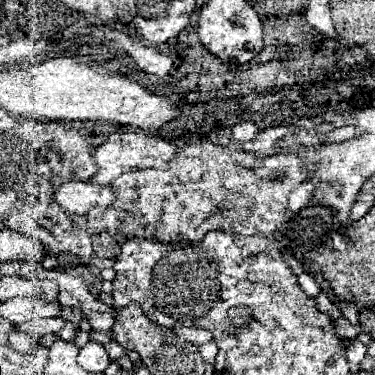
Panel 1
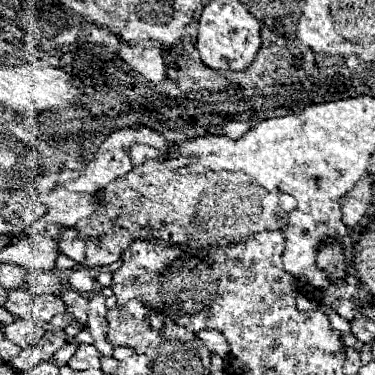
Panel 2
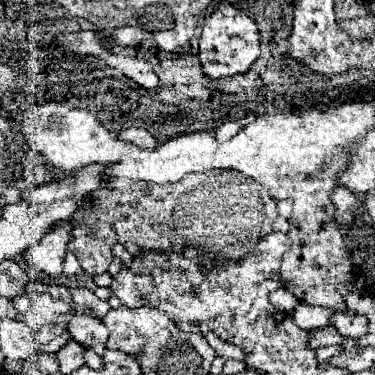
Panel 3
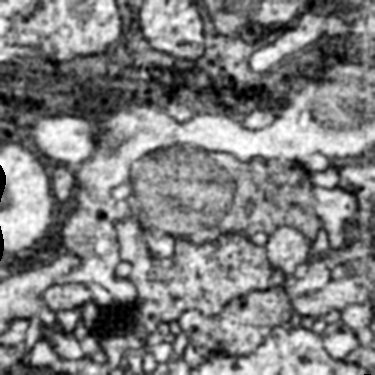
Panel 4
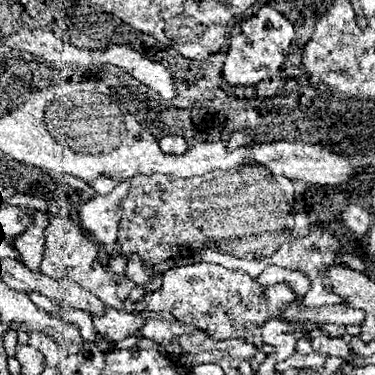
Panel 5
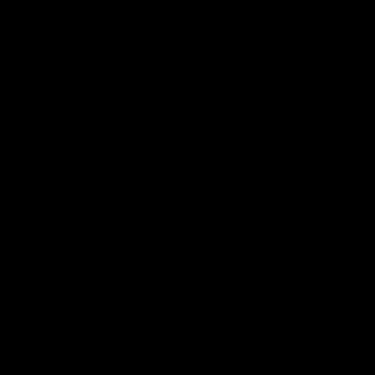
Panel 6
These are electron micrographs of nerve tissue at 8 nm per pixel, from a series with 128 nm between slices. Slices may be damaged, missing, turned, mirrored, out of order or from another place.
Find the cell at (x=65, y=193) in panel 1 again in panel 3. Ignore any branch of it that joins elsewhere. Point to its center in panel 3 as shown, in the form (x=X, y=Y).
(x=24, y=225)

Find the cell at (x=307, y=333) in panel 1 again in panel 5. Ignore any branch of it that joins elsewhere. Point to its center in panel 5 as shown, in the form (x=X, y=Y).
(x=201, y=294)

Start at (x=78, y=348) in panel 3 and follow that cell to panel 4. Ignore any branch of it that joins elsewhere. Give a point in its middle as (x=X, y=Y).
(x=338, y=339)

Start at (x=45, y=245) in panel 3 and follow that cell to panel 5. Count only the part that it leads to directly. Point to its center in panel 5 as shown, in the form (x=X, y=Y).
(x=101, y=216)

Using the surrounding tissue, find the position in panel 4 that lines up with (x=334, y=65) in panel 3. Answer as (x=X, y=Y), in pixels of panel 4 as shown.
(x=66, y=39)

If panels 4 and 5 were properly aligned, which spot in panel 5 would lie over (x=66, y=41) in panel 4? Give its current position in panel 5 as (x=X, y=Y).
(x=363, y=62)

